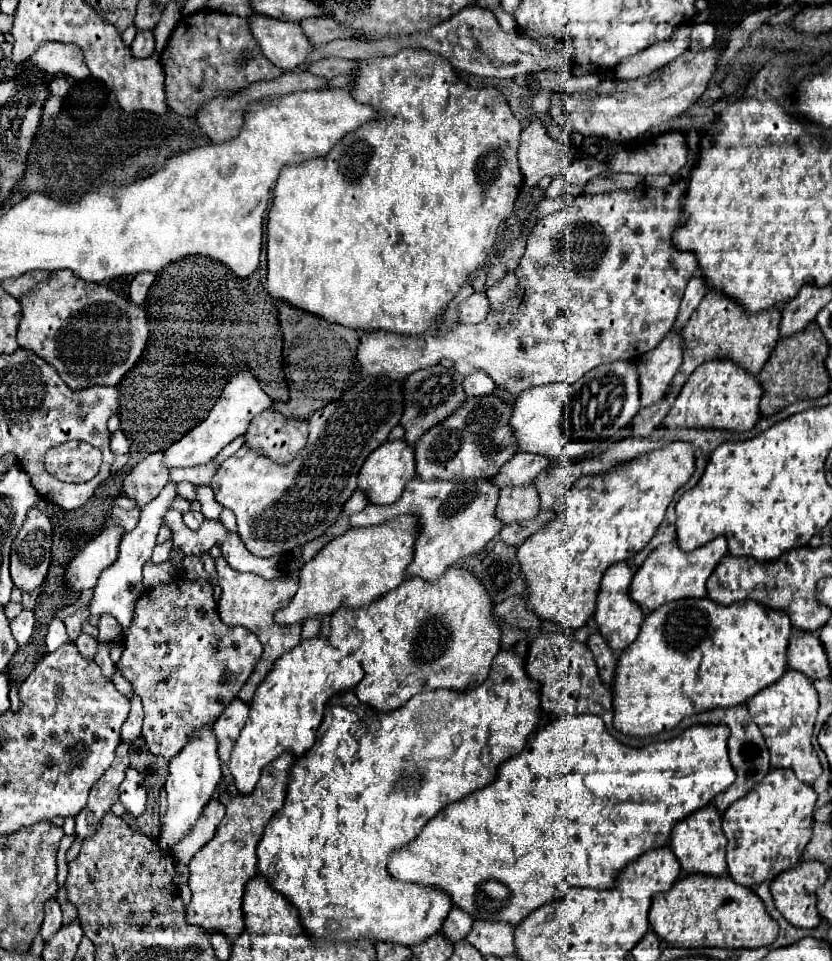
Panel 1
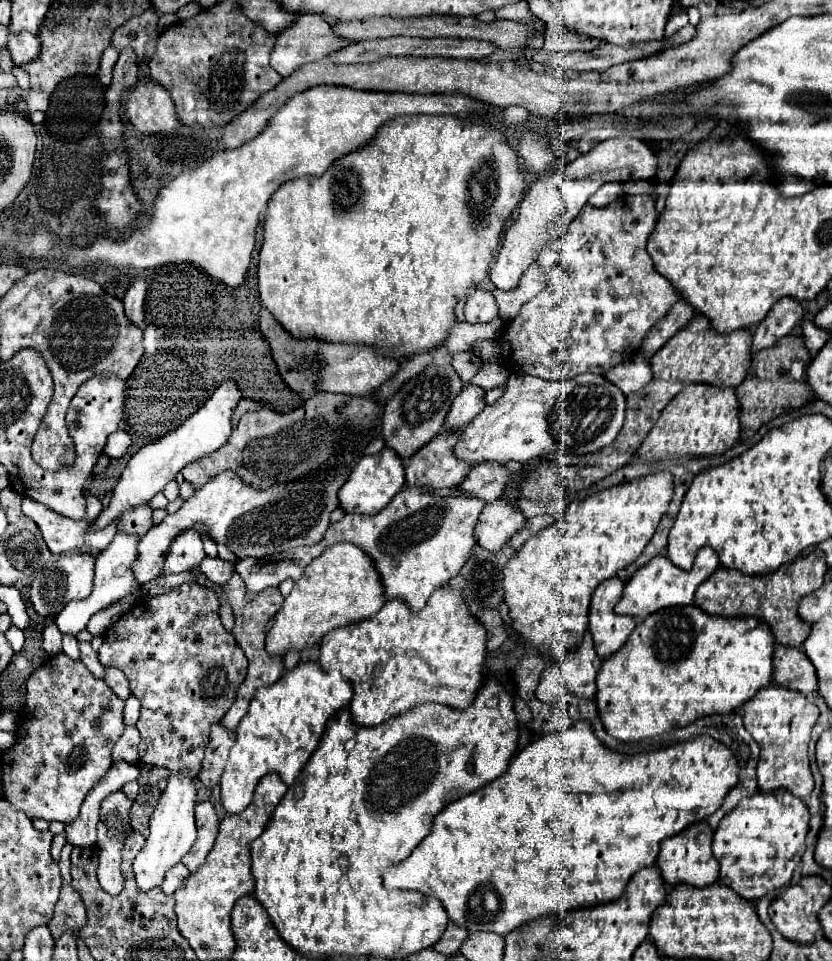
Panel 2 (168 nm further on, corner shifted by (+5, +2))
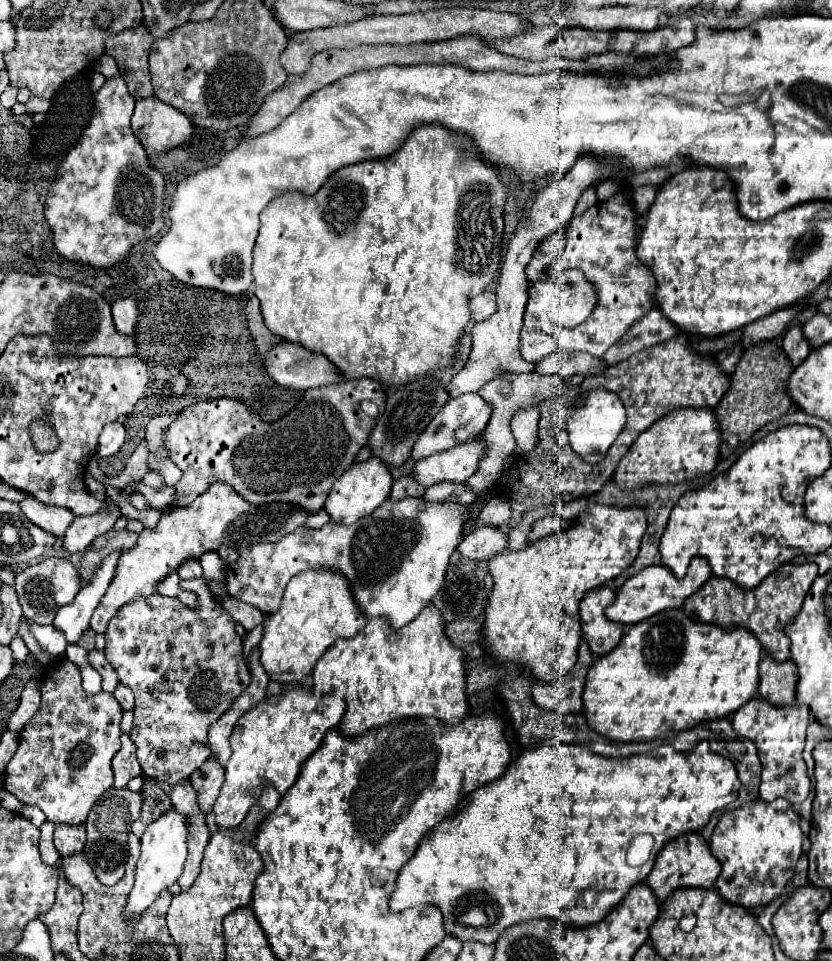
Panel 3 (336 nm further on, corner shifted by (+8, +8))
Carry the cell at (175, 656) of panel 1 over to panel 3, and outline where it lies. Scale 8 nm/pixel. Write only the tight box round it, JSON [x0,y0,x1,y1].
[104,580,250,784]

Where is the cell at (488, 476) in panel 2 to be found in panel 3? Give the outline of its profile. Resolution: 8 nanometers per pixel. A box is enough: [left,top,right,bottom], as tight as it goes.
[424,484,476,504]

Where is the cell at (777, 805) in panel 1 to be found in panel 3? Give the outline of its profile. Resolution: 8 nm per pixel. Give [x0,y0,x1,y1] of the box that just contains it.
[710,800,804,908]

